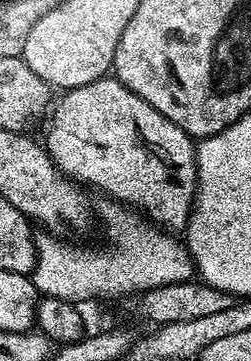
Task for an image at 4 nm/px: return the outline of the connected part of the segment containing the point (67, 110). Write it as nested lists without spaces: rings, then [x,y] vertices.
[[[116,78],[87,82],[78,88],[62,91],[58,96],[61,97],[58,100],[56,97],[48,113],[49,125],[45,128],[45,140],[43,139],[43,147],[54,164],[74,181],[82,185],[90,184],[91,187],[106,192],[114,201],[132,206],[146,217],[149,215],[148,219],[154,225],[162,229],[184,229],[189,222],[189,213],[193,211],[197,183],[197,149],[194,137],[175,126],[171,118],[159,114],[155,106],[139,98],[139,94],[135,94]]]

